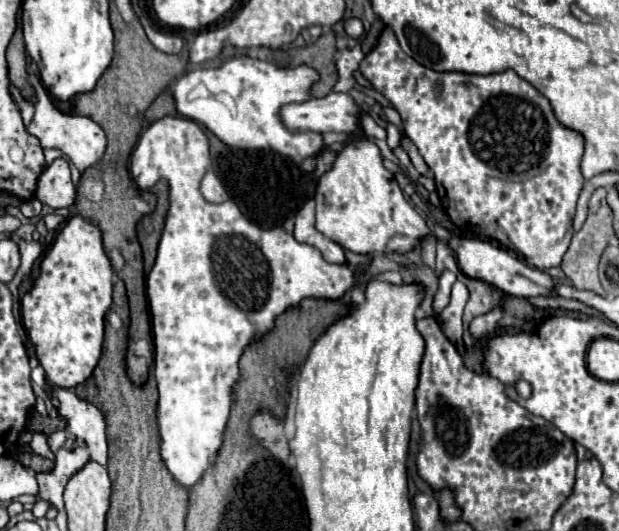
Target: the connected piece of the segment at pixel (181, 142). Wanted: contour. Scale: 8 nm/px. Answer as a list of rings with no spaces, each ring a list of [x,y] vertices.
[[[164,117],[154,121],[146,133],[140,137],[132,159],[130,159],[130,175],[134,179],[134,183],[138,187],[152,187],[158,179],[166,179],[168,187],[170,187],[170,207],[168,207],[168,215],[164,221],[164,229],[162,229],[162,239],[158,245],[156,255],[156,263],[148,275],[148,283],[146,283],[146,295],[148,295],[148,303],[150,303],[150,315],[152,315],[152,333],[154,333],[154,375],[156,375],[156,383],[158,383],[158,391],[160,391],[160,399],[158,399],[158,427],[160,427],[160,435],[162,435],[162,459],[168,467],[168,471],[172,473],[172,477],[184,485],[186,489],[190,489],[194,483],[200,481],[202,473],[206,469],[210,469],[212,461],[216,459],[216,453],[222,445],[222,435],[224,435],[224,427],[228,421],[228,413],[230,413],[230,395],[232,395],[232,385],[238,381],[238,359],[242,355],[242,349],[250,343],[252,337],[256,335],[264,335],[274,327],[274,317],[280,315],[282,311],[298,305],[304,297],[324,297],[324,299],[338,299],[342,297],[354,283],[354,273],[350,271],[350,267],[346,263],[336,265],[336,263],[328,263],[320,251],[312,245],[302,245],[298,243],[290,233],[286,233],[282,227],[274,227],[274,229],[262,229],[258,225],[254,225],[252,221],[248,221],[242,211],[238,209],[236,203],[208,203],[202,193],[200,193],[200,181],[206,173],[210,165],[210,153],[208,153],[208,139],[204,135],[204,131],[198,127],[196,121],[192,119],[184,119],[184,117]]]

